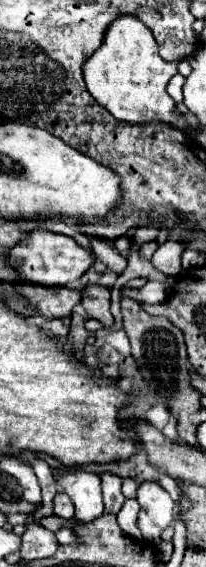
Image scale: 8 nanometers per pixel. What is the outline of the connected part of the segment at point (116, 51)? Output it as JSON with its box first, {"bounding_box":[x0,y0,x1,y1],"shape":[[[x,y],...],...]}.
{"bounding_box":[83,16,189,132],"shape":[[[121,16],[121,20],[115,20],[105,32],[101,48],[97,48],[97,52],[83,66],[89,94],[117,120],[129,124],[165,122],[187,132],[189,128],[185,116],[175,114],[175,102],[165,90],[175,74],[177,64],[169,64],[159,56],[153,34],[133,16]]]}

